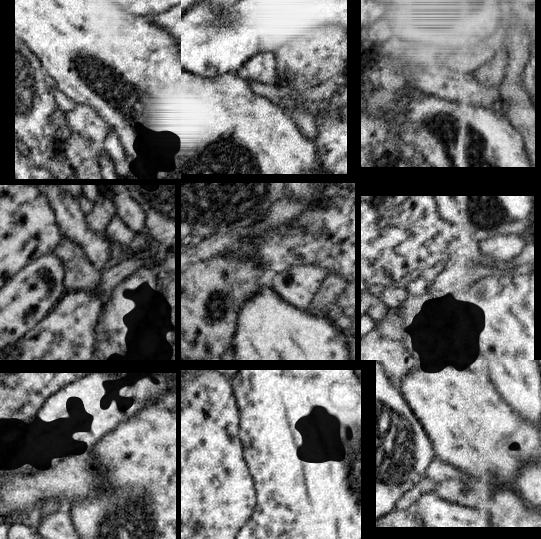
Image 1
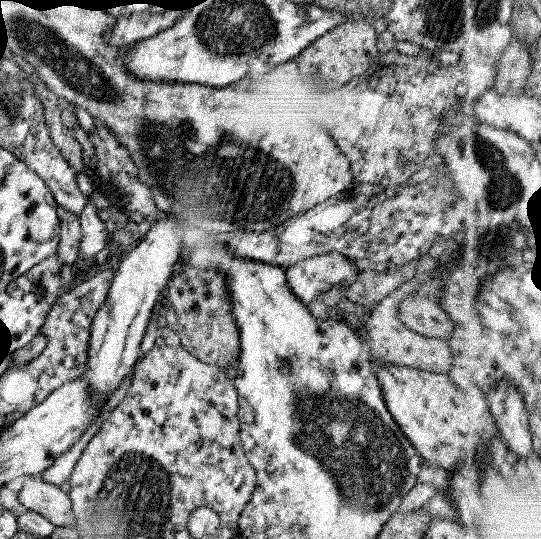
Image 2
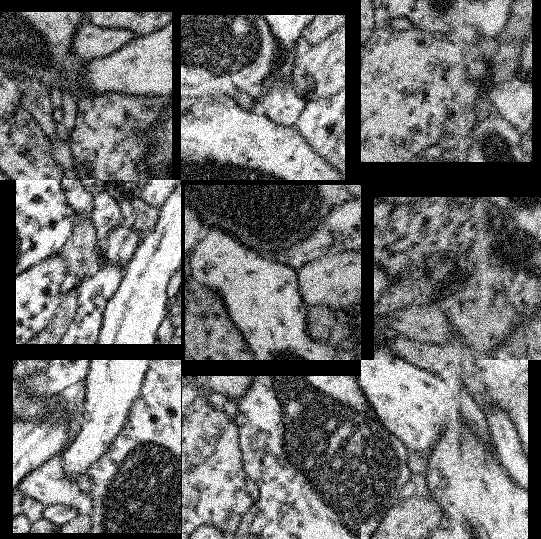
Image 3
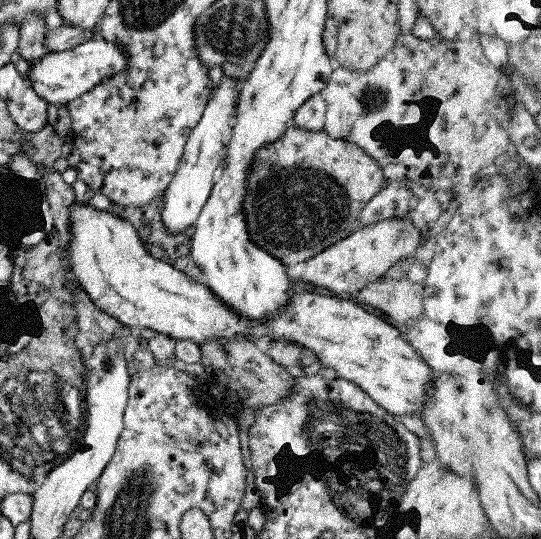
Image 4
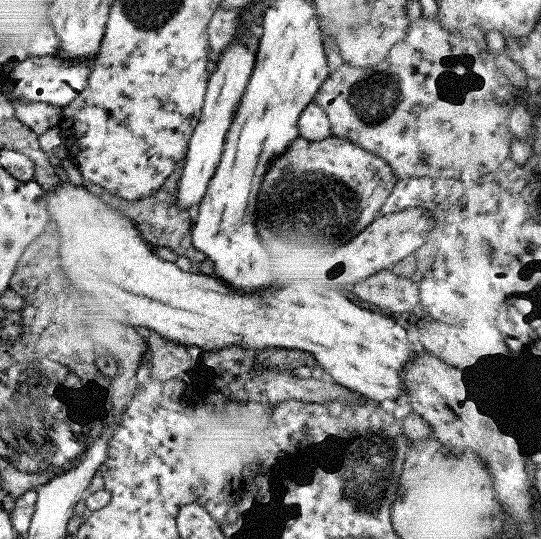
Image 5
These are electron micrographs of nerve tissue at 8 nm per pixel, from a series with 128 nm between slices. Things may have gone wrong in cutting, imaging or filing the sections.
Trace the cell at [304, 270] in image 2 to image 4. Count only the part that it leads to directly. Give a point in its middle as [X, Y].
[365, 257]

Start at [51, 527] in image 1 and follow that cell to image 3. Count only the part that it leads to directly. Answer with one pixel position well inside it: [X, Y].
[48, 485]

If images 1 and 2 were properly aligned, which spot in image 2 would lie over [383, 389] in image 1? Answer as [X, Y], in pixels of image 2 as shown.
[368, 401]

